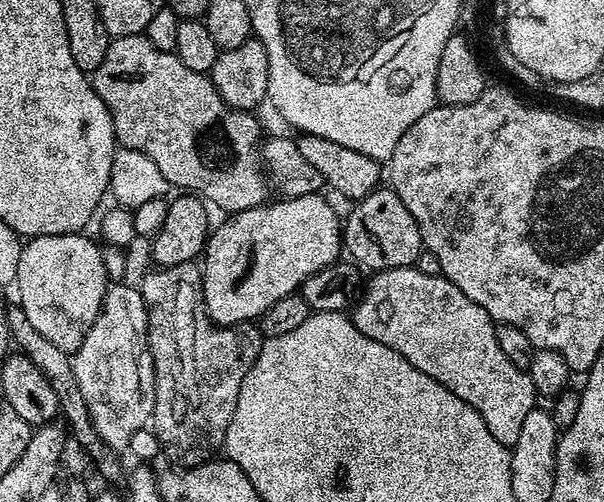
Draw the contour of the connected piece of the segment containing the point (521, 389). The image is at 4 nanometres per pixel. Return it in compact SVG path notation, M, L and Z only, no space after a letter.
M415 266L388 268L372 273L368 278L370 280L365 288L365 297L361 301L358 299L351 308L353 325L367 334L367 338L375 338L375 342L391 346L396 352L403 354L403 358L407 358L411 366L435 378L435 382L451 390L451 394L463 398L465 405L474 408L483 422L487 422L487 430L491 430L495 442L512 449L513 444L519 440L527 414L535 409L535 393L528 371L512 364L503 350L499 350L497 324L489 317L487 310L471 302L471 298L467 298L467 294L463 294L459 286L455 286L444 276L423 274Z

